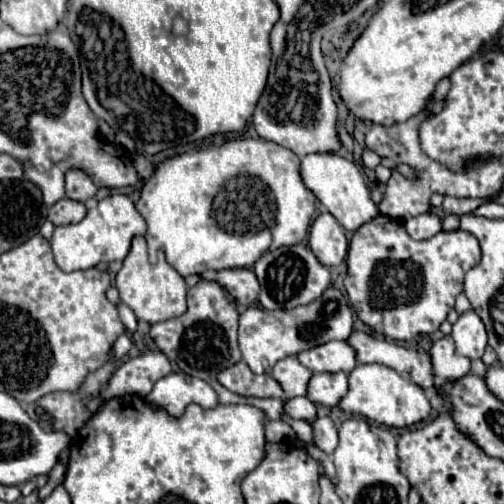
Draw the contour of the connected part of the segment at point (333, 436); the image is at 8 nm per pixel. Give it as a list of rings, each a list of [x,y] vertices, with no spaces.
[[[318,417],[316,421],[312,421],[312,429],[314,429],[314,445],[330,455],[338,445],[338,431],[334,421],[330,417]]]

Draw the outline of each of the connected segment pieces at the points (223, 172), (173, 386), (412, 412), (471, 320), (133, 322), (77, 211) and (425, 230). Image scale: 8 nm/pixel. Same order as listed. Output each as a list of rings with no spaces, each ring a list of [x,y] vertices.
[[[234,139],[234,141],[226,141],[224,145],[220,147],[208,147],[208,149],[202,149],[202,151],[194,151],[194,153],[182,153],[182,155],[176,155],[168,161],[164,161],[156,171],[154,175],[144,183],[142,187],[142,193],[140,193],[140,199],[136,203],[136,209],[138,213],[144,217],[146,221],[146,243],[148,243],[148,255],[150,255],[150,261],[156,263],[158,261],[158,251],[164,253],[166,261],[182,275],[182,277],[188,277],[188,275],[196,275],[200,271],[206,271],[206,269],[236,269],[236,267],[252,267],[266,251],[274,251],[282,245],[294,245],[294,243],[302,243],[308,235],[308,225],[310,225],[310,219],[314,215],[314,209],[316,209],[316,199],[314,195],[306,189],[306,185],[302,183],[302,177],[300,177],[300,159],[286,147],[278,145],[278,143],[272,143],[272,141],[264,141],[264,139]]]
[[[170,373],[156,381],[144,401],[178,419],[190,403],[196,403],[204,409],[216,407],[218,395],[204,379],[190,377],[186,373]]]
[[[356,365],[348,373],[348,393],[338,401],[336,407],[344,413],[362,415],[380,425],[398,429],[424,421],[432,411],[430,401],[422,387],[412,383],[408,377],[398,375],[396,371],[390,371],[390,367],[382,365]]]
[[[466,311],[464,315],[460,315],[460,319],[452,325],[450,337],[456,343],[456,353],[468,359],[480,359],[484,347],[488,345],[484,323],[474,311]]]
[[[120,303],[117,309],[126,329],[133,333],[137,328],[137,318],[133,311],[124,303]]]
[[[60,199],[48,209],[48,219],[58,227],[58,225],[68,225],[68,223],[78,223],[86,215],[86,205],[72,201],[72,199]]]
[[[420,213],[416,217],[406,219],[406,231],[412,239],[430,239],[442,229],[442,219],[434,213]]]

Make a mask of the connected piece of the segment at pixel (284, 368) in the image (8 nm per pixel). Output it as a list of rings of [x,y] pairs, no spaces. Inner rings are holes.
[[[296,357],[280,359],[272,369],[272,377],[280,383],[286,397],[304,395],[310,375],[312,375],[312,371],[306,371],[306,367],[302,367],[302,363],[298,363]]]

